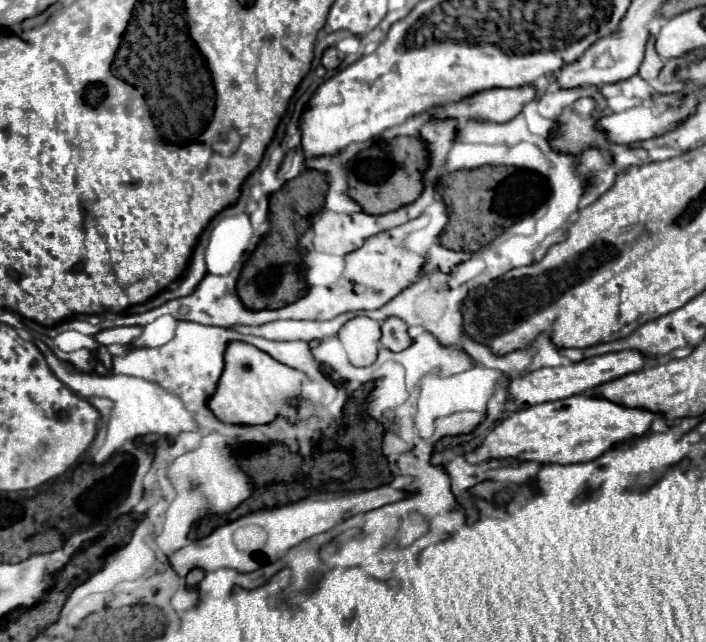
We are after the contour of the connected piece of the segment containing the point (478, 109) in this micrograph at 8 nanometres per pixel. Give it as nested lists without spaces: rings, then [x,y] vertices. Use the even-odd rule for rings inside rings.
[[[535,86],[519,88],[491,88],[467,96],[459,102],[447,104],[439,110],[429,110],[433,118],[475,118],[475,120],[493,120],[507,122],[517,116],[525,104],[535,100]]]

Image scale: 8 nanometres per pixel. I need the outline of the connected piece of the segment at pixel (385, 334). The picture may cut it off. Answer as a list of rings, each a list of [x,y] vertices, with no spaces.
[[[387,318],[381,324],[381,344],[393,352],[401,352],[411,344],[411,338],[407,334],[407,324],[401,318]]]

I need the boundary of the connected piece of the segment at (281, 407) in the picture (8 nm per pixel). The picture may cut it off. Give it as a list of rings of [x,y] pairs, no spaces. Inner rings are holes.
[[[233,342],[225,352],[225,370],[209,400],[209,408],[221,422],[227,424],[267,424],[279,414],[295,420],[297,412],[289,406],[289,400],[299,398],[301,380],[301,372],[273,360],[259,348],[245,342]]]

